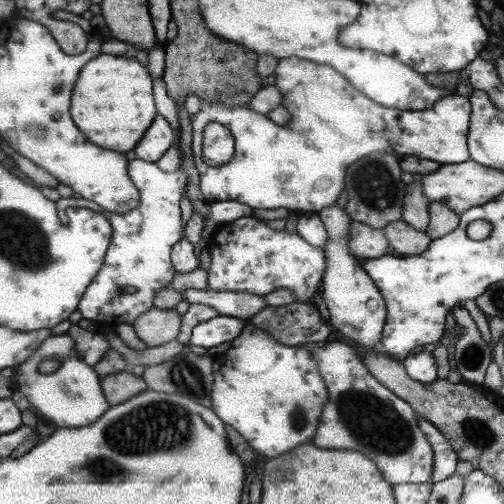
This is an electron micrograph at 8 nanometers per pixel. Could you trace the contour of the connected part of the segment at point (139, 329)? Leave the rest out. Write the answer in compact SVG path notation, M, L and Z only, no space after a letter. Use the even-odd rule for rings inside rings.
M152 308L133 323L137 338L148 347L158 347L178 337L182 322L175 309Z

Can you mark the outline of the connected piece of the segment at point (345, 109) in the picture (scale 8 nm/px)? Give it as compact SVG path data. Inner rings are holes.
M296 56L283 58L279 60L278 66L274 72L276 77L276 89L280 89L282 93L282 105L287 107L293 116L292 122L286 126L280 126L272 122L271 118L267 114L256 113L252 110L250 105L228 105L228 102L214 101L214 103L208 103L208 101L201 102L201 109L196 114L190 116L192 121L192 150L193 159L198 169L200 177L200 190L208 203L222 202L222 201L236 201L240 204L247 204L248 206L255 208L286 208L288 211L295 210L302 213L317 212L319 213L322 209L334 205L337 202L340 193L344 189L344 180L346 170L348 166L353 165L354 162L359 161L360 158L364 158L367 155L375 153L376 151L392 155L398 160L402 160L406 156L417 156L418 158L426 158L426 160L434 160L439 162L441 165L459 165L460 162L466 162L471 159L471 151L468 150L467 135L470 133L471 128L471 99L466 96L462 96L456 92L448 92L448 94L440 100L436 101L436 104L428 110L398 110L398 108L388 108L386 106L380 106L380 103L374 102L371 98L368 98L363 91L358 90L352 86L351 82L340 74L339 71L334 70L330 65L315 63L309 60L304 60ZM218 123L226 126L230 129L230 133L234 135L235 140L235 153L232 160L226 164L218 166L206 165L204 158L202 158L202 142L203 142L203 131L206 129L208 124Z

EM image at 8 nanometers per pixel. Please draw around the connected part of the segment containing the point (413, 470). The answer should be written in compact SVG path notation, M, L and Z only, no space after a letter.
M341 339L327 341L322 348L311 350L326 383L328 404L320 418L320 434L316 446L362 450L393 486L431 482L435 468L434 448L420 430L418 414L411 403L389 390L368 370L360 359L359 350Z

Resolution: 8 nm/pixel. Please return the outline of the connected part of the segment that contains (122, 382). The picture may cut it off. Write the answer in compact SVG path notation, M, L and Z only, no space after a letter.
M129 370L102 377L103 394L111 407L144 393L149 389L146 384L141 376L136 376Z

